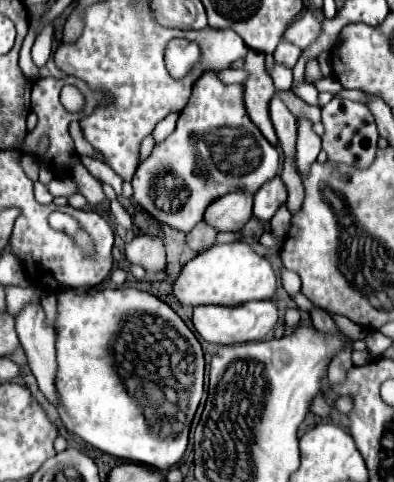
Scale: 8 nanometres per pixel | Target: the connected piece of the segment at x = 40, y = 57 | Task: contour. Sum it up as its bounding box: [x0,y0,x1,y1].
[31,23,53,67]

